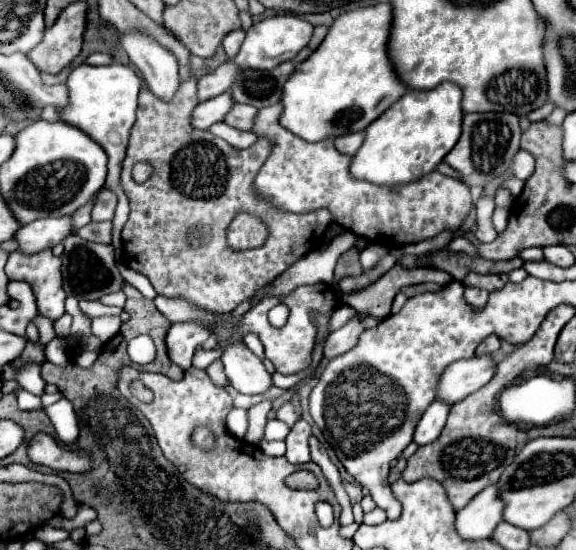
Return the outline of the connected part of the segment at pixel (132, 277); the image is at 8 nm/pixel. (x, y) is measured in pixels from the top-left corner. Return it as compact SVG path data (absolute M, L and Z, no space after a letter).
M120 265L120 275L124 277L124 281L128 281L130 285L134 285L146 299L152 299L152 295L156 295L156 291L152 289L150 281L142 273L136 273L136 271L128 269L126 265Z

